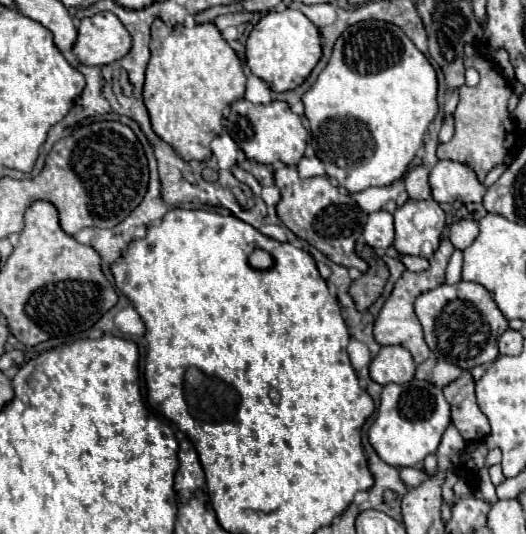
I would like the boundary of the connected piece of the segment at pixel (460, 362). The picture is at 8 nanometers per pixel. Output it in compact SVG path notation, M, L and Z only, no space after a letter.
M472 281L456 285L440 285L416 299L416 315L424 327L424 339L438 359L444 359L460 369L490 365L498 353L498 337L508 329L506 317L496 307L490 291Z

